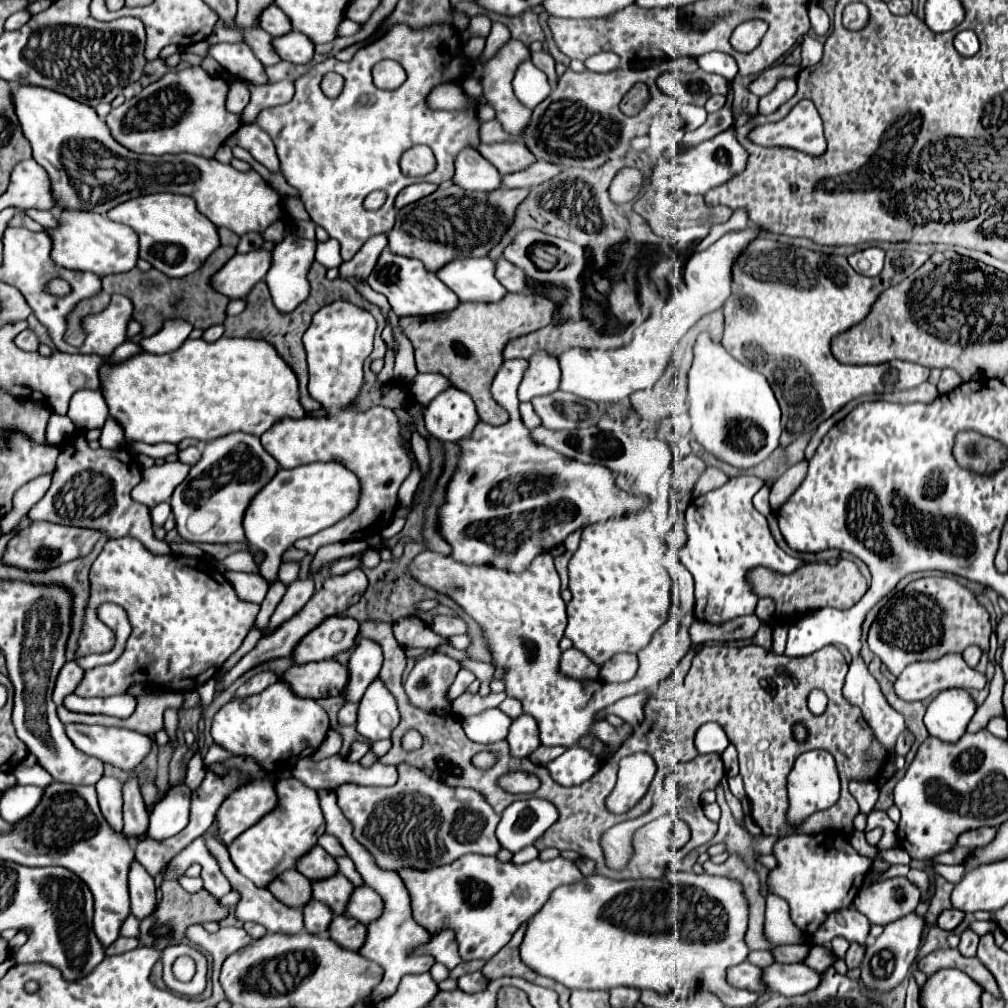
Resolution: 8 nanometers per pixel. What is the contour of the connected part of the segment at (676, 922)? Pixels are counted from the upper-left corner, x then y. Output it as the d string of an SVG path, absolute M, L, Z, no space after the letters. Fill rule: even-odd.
M679 871L677 875L687 875L685 877L685 885L675 885L667 879L637 879L637 881L611 881L611 879L603 879L601 875L591 875L581 879L579 883L573 885L563 885L559 887L551 899L543 905L543 909L539 913L533 915L533 919L529 921L523 945L521 945L521 955L523 955L523 963L527 963L531 969L535 969L539 975L551 977L555 981L559 981L561 985L569 987L569 989L599 989L599 991L609 991L613 987L635 987L635 989L651 989L657 991L659 995L669 995L669 993L677 993L681 991L681 987L685 985L685 999L687 995L691 995L699 985L707 985L707 989L711 989L713 995L717 995L727 1007L751 1007L759 995L753 995L751 991L743 991L733 987L727 981L727 969L735 967L739 963L747 961L749 955L749 947L745 943L745 933L747 933L747 919L749 919L749 903L747 903L747 895L743 891L743 885L737 879L727 879L727 877L719 877L719 875L707 875L707 873L685 873Z

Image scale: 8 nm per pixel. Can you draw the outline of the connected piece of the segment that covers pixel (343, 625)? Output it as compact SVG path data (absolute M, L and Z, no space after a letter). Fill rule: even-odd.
M343 615L325 619L315 631L303 637L303 641L297 645L297 651L293 653L293 659L299 665L333 659L339 653L353 651L357 635L359 623L355 619Z

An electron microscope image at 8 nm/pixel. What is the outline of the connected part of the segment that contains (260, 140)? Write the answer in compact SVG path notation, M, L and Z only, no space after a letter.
M255 123L243 125L237 131L237 143L251 153L255 161L259 161L263 167L267 167L271 173L279 169L279 159L275 159L275 147L271 143L271 137L257 127Z

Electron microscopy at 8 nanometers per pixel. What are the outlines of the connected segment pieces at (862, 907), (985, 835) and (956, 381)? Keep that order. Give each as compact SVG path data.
M907 877L887 879L883 883L863 887L853 905L871 923L889 925L915 911L921 901L921 891L907 881Z
M981 827L981 829L975 829L975 831L967 831L957 839L957 847L969 847L969 849L983 847L983 845L993 841L995 833L997 833L997 829L993 831L993 827Z
M943 369L943 371L941 371L941 379L939 379L939 383L937 383L937 391L939 391L939 393L949 393L949 391L953 391L955 387L959 387L961 383L963 383L963 379L959 377L957 371L953 371L953 369Z

